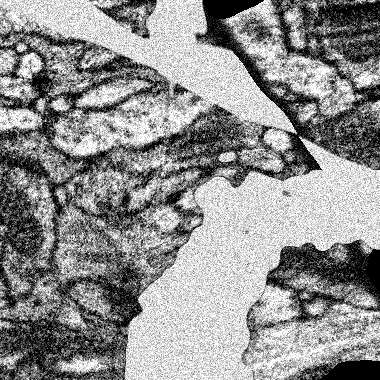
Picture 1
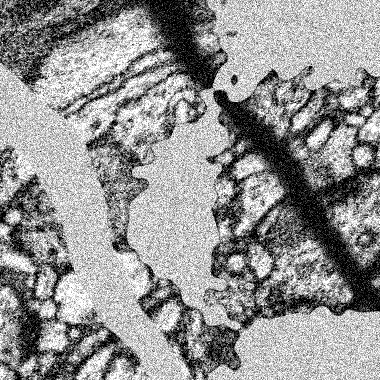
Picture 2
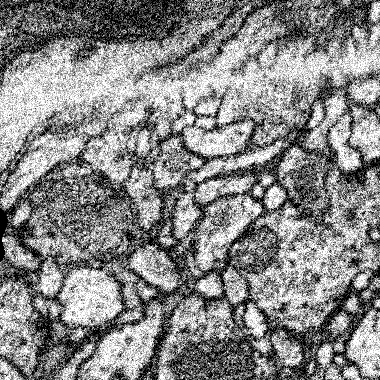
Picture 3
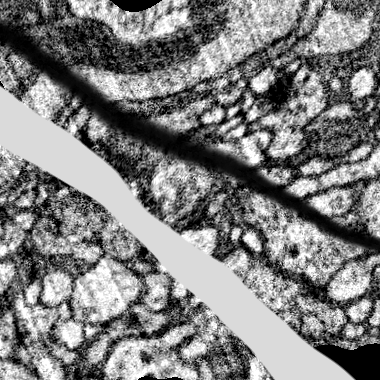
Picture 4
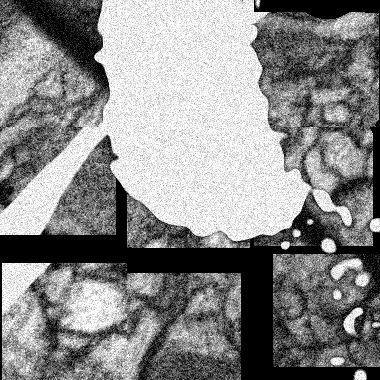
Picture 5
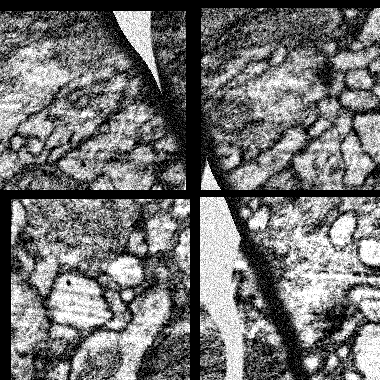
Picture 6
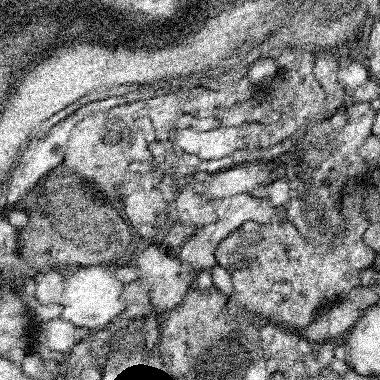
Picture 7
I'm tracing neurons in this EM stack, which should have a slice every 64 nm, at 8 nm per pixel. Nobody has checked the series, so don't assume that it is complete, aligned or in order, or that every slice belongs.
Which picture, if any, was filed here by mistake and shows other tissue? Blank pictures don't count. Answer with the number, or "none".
1

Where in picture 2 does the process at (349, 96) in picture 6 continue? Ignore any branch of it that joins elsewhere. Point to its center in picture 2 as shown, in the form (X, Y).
(355, 100)

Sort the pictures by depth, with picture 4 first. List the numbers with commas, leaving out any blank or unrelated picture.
4, 7, 2, 3, 5, 6

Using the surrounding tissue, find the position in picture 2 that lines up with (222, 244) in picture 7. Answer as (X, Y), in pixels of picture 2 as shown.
(262, 219)

